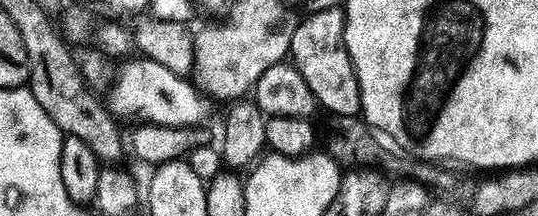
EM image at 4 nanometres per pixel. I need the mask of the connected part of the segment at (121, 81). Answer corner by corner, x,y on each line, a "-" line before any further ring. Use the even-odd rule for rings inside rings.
143,55
133,56
121,65
106,99
117,118
137,117
135,120
140,123
152,122
172,128
200,127
205,124
209,98
188,77
179,77
170,71
170,67
162,67
162,63

